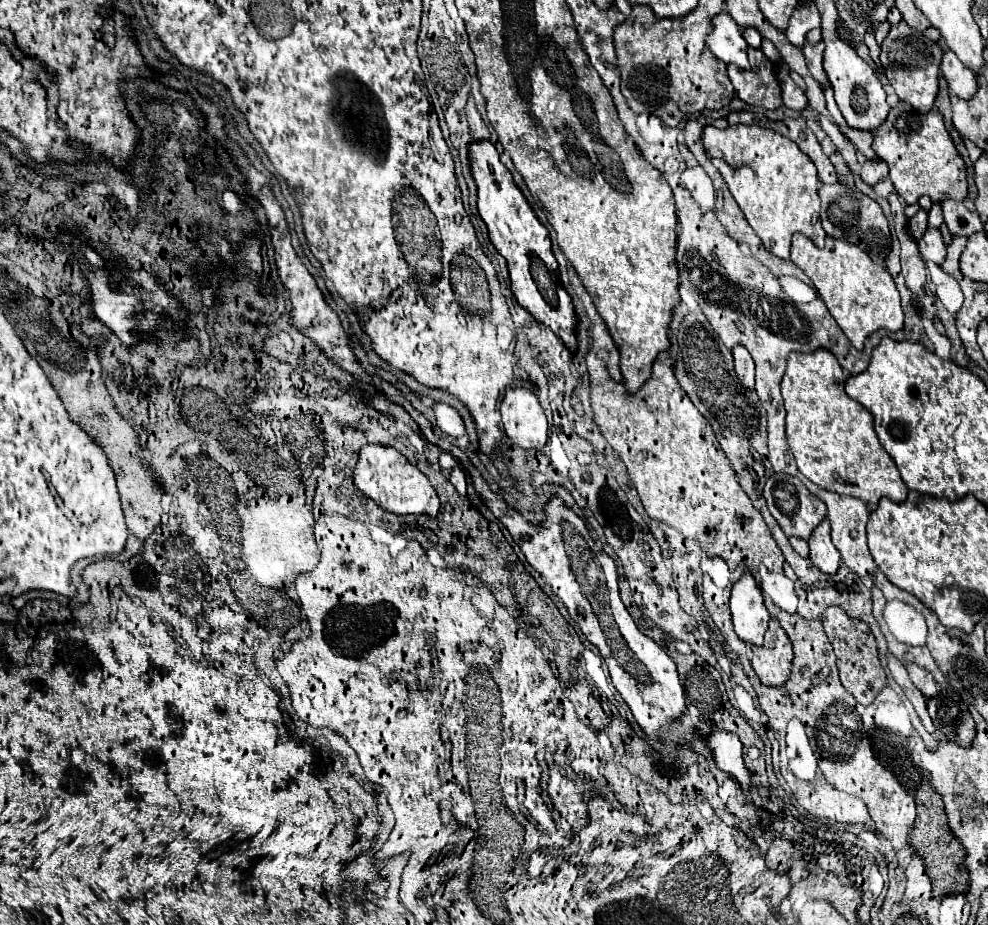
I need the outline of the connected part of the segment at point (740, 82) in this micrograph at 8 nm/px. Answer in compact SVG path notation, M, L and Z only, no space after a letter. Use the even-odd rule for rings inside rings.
M748 47L750 69L738 69L736 65L728 65L728 77L734 85L736 97L746 101L748 105L764 107L764 109L778 109L782 107L782 91L776 79L774 65L766 59L760 49Z

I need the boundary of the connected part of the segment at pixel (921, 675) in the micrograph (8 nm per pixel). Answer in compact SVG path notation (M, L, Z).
M906 665L908 669L908 675L912 679L912 683L920 689L920 693L926 697L926 699L932 699L938 695L938 689L936 689L936 681L930 673L926 673L924 669L916 667L916 665Z

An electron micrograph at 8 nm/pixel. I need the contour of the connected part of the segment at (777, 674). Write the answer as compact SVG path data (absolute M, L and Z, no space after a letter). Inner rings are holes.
M770 619L766 631L766 645L752 647L752 667L762 681L762 685L778 687L784 685L790 677L792 665L792 645L786 637L786 631L778 625L776 619Z

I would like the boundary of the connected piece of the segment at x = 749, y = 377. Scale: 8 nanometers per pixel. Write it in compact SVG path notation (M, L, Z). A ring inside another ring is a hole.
M738 345L732 349L732 355L734 355L734 371L738 375L738 381L746 389L754 391L754 361L752 361L750 353Z

